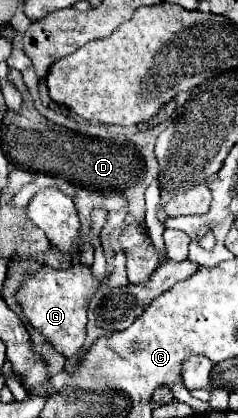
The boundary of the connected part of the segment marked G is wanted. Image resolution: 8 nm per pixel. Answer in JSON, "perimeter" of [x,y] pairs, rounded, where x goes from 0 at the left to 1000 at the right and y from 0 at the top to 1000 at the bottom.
{"perimeter":[[[345,629],[303,634],[294,644],[218,644],[176,639],[168,653],[143,663],[118,663],[92,677],[92,691],[76,696],[84,730],[101,739],[109,763],[143,787],[160,787],[244,844],[261,844],[277,859],[319,854],[353,825],[361,806],[361,739],[403,701],[420,677],[387,663],[378,639],[353,639]]]}

